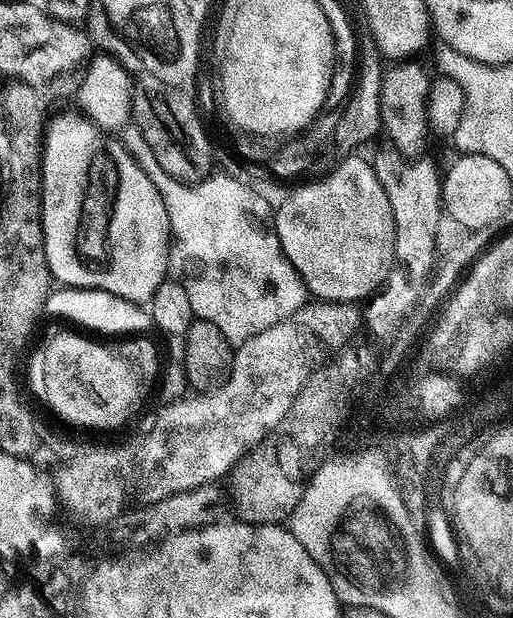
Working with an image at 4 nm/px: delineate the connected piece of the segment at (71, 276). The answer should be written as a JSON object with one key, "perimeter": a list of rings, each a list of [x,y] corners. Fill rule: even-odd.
{"perimeter":[[[82,112],[59,113],[46,122],[41,152],[41,204],[45,259],[52,278],[60,286],[100,289],[147,303],[160,283],[168,280],[171,224],[153,179],[145,175],[118,136],[102,129]]]}

